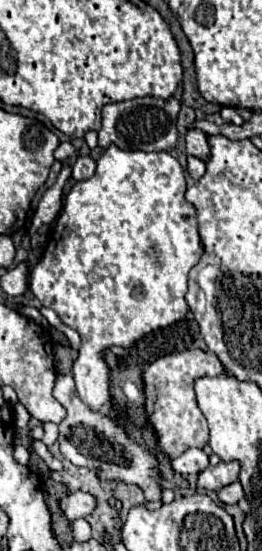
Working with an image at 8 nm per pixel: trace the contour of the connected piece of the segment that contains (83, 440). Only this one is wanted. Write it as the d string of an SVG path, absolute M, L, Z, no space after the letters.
M70 373L56 377L54 397L68 411L66 425L60 425L60 437L58 437L60 453L62 453L64 459L72 461L74 465L98 469L102 479L140 485L144 489L146 501L158 501L160 499L162 489L160 489L160 483L156 481L156 477L160 477L156 457L152 453L148 453L142 445L138 445L128 433L124 433L108 413L100 415L100 413L90 411L80 401L80 397L76 393L76 387L74 387L74 379L72 379Z

